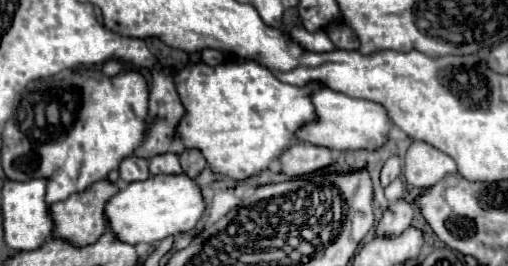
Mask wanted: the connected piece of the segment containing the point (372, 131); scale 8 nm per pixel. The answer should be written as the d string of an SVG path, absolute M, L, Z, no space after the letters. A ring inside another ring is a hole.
M321 88L317 90L317 94L313 94L313 106L317 106L317 122L309 122L309 126L301 126L301 130L297 130L297 140L303 140L315 146L325 146L337 152L359 150L359 148L373 150L387 142L391 120L387 118L387 112L381 104L349 98L341 92Z

